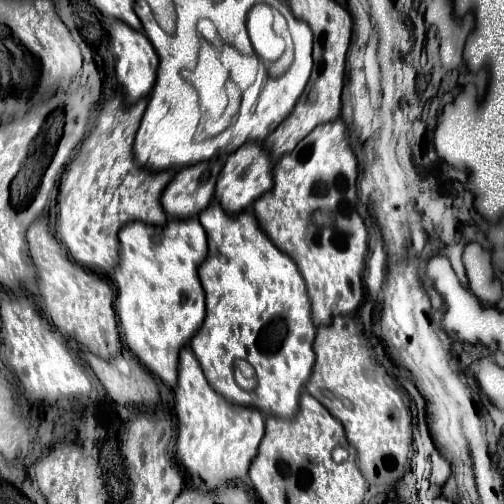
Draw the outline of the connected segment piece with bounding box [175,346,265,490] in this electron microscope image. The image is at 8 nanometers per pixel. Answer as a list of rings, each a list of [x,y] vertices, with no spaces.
[[[189,346],[183,348],[181,360],[179,360],[175,412],[179,420],[177,456],[189,474],[197,474],[207,484],[209,490],[217,490],[219,486],[231,480],[243,480],[247,476],[249,466],[257,454],[259,442],[265,434],[263,414],[255,408],[235,406],[227,402],[221,394],[217,394],[209,386]]]

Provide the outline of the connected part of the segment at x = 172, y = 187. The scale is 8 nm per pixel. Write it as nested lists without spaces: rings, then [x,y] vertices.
[[[209,160],[179,170],[161,194],[163,210],[173,218],[197,216],[213,198],[221,162]]]

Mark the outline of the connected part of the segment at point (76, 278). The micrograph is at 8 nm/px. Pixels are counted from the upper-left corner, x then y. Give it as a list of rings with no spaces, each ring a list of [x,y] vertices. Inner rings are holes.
[[[39,218],[27,232],[29,252],[33,264],[37,268],[39,278],[39,294],[43,296],[45,310],[53,322],[53,326],[79,344],[83,344],[89,352],[101,356],[103,360],[113,360],[121,352],[121,338],[117,330],[117,316],[113,310],[115,292],[107,282],[103,282],[97,274],[81,268],[69,256],[63,244],[51,236],[49,220]]]

